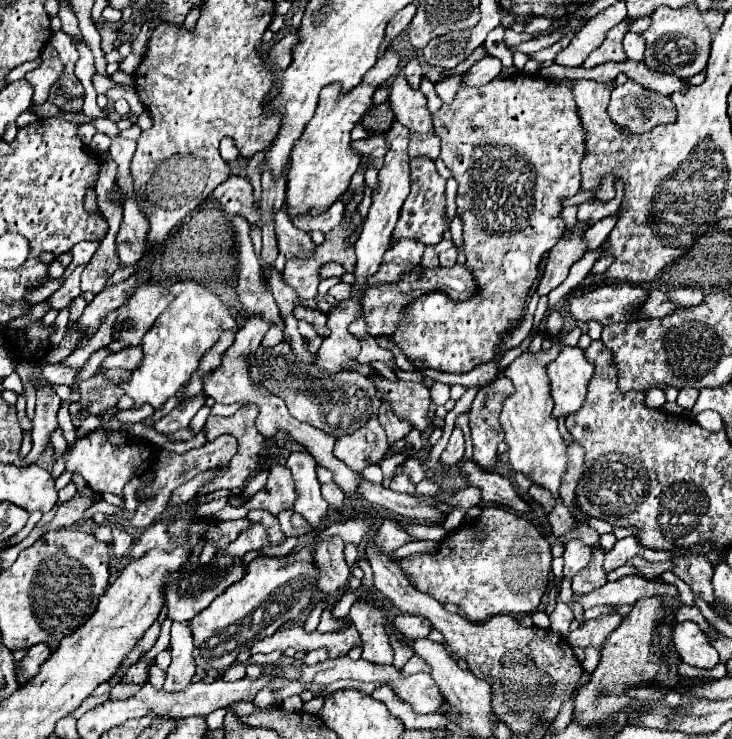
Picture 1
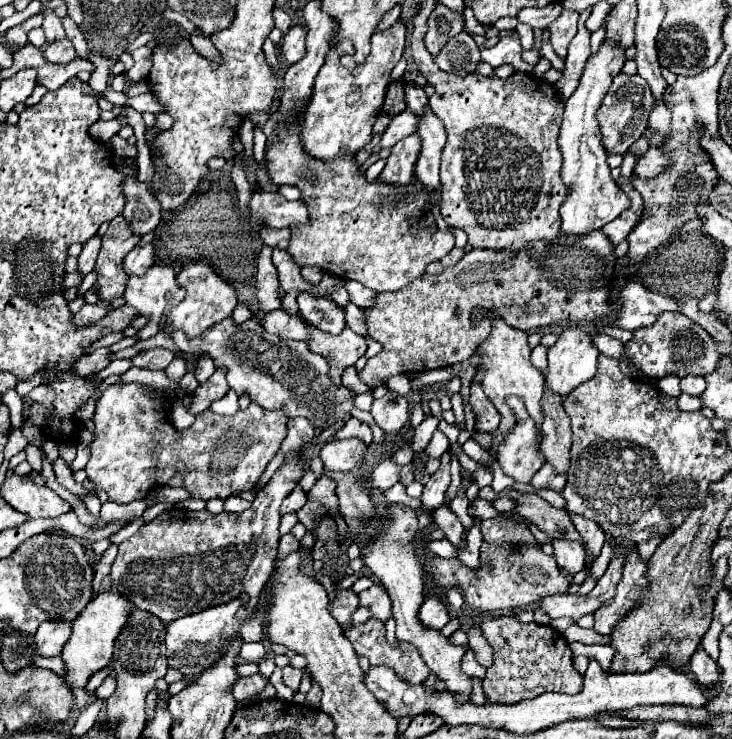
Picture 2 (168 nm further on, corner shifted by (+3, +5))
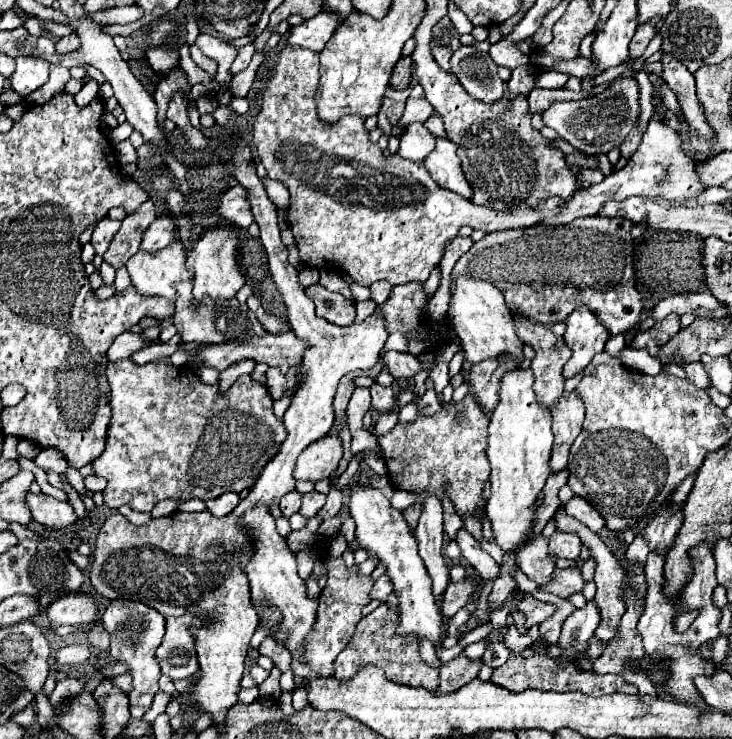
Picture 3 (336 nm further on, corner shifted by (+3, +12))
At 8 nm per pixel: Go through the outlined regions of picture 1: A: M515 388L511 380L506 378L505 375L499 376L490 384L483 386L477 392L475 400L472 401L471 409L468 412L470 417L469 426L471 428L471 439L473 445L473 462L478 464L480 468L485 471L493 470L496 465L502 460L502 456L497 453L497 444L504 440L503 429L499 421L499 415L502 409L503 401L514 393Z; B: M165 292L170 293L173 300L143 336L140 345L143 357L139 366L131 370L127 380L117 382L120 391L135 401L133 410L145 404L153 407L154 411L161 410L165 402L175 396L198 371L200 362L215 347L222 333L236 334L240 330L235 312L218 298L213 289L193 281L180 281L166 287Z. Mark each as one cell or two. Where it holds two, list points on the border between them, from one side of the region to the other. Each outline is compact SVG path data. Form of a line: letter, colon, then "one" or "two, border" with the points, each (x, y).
A: one
B: one

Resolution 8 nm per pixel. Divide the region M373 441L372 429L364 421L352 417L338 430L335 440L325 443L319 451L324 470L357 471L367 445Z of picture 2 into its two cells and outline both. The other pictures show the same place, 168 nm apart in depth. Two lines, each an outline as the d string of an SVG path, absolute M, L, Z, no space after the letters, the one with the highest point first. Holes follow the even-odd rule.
M352 417L335 435L335 439L339 440L349 438L361 439L362 443L368 445L373 441L372 429L364 421Z
M335 439L325 443L319 451L324 470L331 472L357 471L363 461L367 444L361 439Z

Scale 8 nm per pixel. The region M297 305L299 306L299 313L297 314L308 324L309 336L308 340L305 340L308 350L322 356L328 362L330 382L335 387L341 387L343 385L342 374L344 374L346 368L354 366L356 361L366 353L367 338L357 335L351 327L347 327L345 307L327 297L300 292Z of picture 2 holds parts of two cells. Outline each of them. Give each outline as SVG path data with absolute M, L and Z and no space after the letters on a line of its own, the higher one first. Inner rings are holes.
M300 292L297 305L297 314L308 326L317 327L331 335L338 335L347 327L345 307L327 297Z
M308 326L308 350L322 356L328 362L328 378L335 387L341 387L342 374L346 368L354 366L367 351L367 338L357 335L351 327L345 327L338 335L320 331Z

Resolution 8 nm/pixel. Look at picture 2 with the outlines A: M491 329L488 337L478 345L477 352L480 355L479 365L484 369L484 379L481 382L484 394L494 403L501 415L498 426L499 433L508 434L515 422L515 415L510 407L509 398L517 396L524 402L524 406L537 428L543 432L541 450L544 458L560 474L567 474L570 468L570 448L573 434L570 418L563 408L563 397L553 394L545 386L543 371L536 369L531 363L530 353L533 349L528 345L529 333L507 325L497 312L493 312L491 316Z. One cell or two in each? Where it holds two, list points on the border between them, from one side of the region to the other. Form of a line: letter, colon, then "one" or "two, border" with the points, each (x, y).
A: two, border (546, 387), (540, 399), (542, 416), (540, 428)

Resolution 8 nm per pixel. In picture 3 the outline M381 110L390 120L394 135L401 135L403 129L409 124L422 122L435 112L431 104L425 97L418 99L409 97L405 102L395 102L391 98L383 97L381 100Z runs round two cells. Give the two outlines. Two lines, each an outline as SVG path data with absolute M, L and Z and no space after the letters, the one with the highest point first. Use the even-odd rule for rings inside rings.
M383 97L383 100L381 100L381 110L386 115L386 118L390 120L390 123L393 127L392 134L397 136L403 133L403 129L397 127L397 121L400 120L404 107L405 107L405 102L403 101L395 102L391 98L386 98L386 97Z
M409 97L405 101L405 107L400 120L397 121L397 127L405 129L412 123L424 123L432 112L435 112L435 110L425 97L418 99Z

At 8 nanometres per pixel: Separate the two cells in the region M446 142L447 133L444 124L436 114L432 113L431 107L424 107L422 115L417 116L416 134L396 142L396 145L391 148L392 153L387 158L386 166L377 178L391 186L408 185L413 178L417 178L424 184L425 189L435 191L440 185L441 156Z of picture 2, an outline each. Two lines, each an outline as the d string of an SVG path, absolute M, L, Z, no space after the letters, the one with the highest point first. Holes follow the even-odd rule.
M429 106L417 116L416 134L421 138L420 154L415 166L415 178L425 189L435 191L440 185L441 156L447 142L444 124Z
M417 134L409 135L396 142L391 148L386 166L378 179L391 186L404 186L415 178L415 166L420 154L421 138Z

